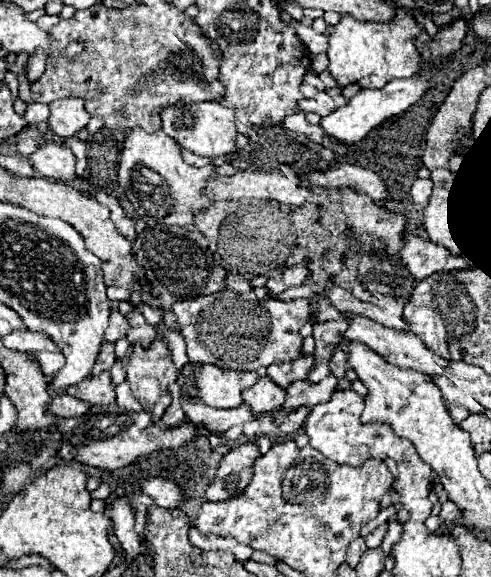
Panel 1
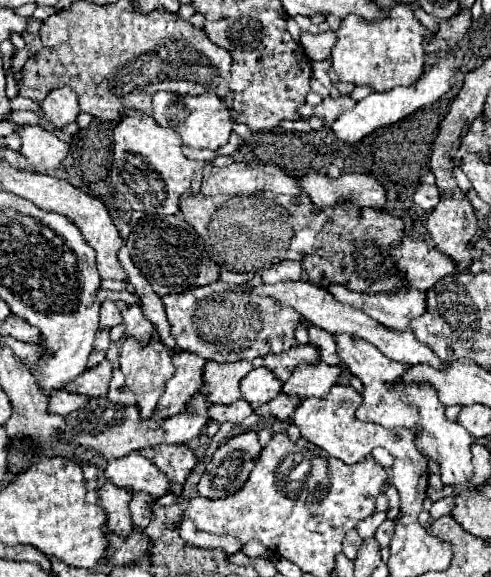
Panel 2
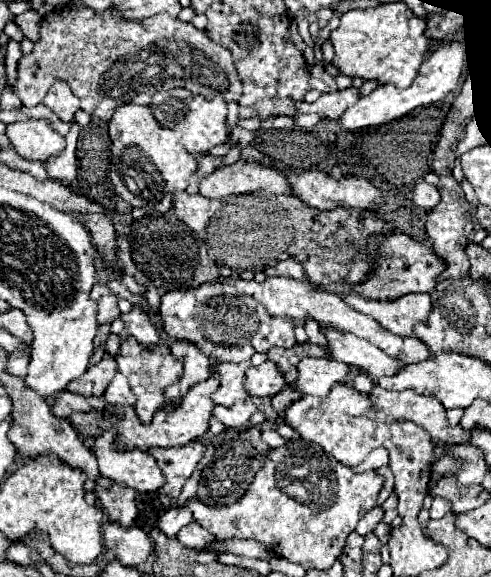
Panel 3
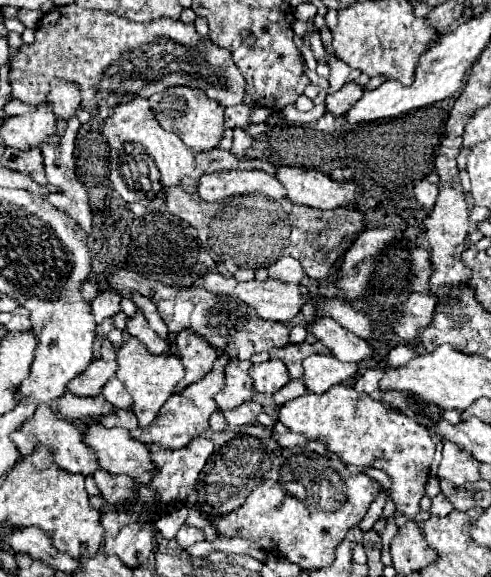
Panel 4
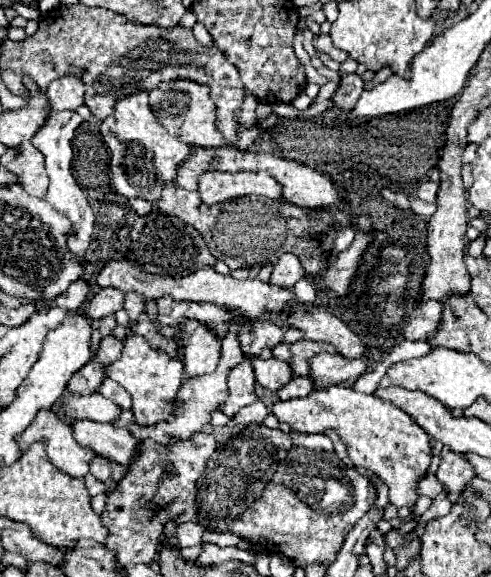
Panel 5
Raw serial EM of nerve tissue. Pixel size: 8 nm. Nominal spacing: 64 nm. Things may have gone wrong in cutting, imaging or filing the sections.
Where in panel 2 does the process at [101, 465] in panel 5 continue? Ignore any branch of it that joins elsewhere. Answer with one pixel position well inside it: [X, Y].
[116, 501]

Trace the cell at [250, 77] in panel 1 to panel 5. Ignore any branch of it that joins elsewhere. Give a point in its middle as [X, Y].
[255, 27]

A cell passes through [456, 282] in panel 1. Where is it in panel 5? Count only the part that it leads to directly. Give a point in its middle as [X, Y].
[472, 332]

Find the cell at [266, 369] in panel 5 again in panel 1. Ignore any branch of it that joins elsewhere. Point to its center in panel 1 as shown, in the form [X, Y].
[265, 398]

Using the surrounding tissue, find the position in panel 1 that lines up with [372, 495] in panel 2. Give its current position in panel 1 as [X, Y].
[378, 502]

